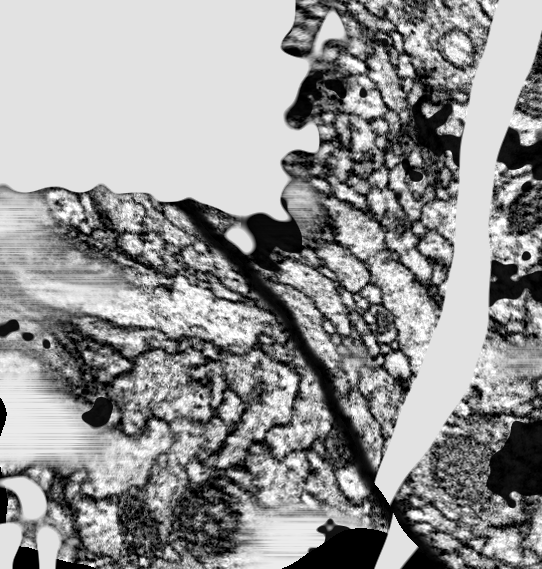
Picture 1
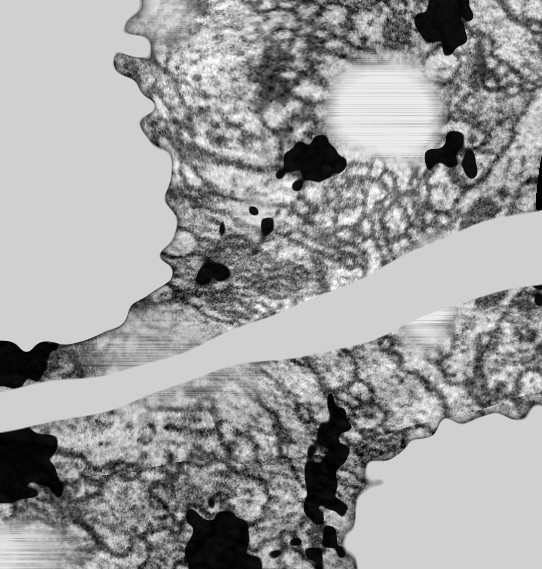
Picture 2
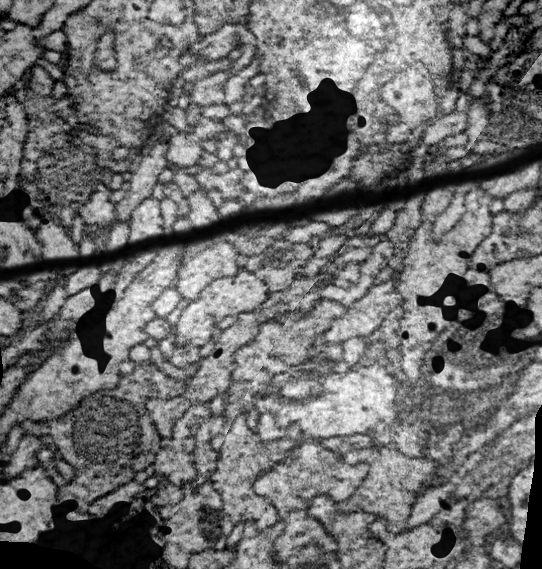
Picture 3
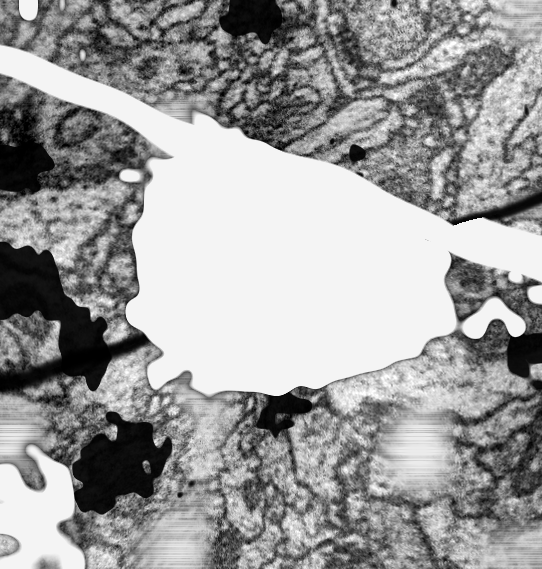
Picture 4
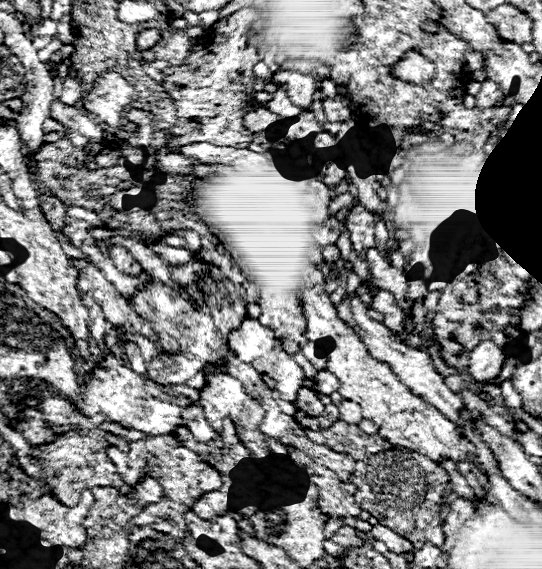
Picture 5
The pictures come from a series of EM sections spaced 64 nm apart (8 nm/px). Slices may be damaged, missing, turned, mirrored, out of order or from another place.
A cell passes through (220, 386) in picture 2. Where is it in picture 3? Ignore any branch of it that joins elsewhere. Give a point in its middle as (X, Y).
(253, 362)

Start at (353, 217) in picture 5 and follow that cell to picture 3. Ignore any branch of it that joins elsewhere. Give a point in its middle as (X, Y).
(146, 224)

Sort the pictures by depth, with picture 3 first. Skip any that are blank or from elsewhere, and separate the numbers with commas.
3, 5, 2, 1, 4

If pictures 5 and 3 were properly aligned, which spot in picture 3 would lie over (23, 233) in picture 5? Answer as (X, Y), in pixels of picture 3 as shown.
(442, 253)

